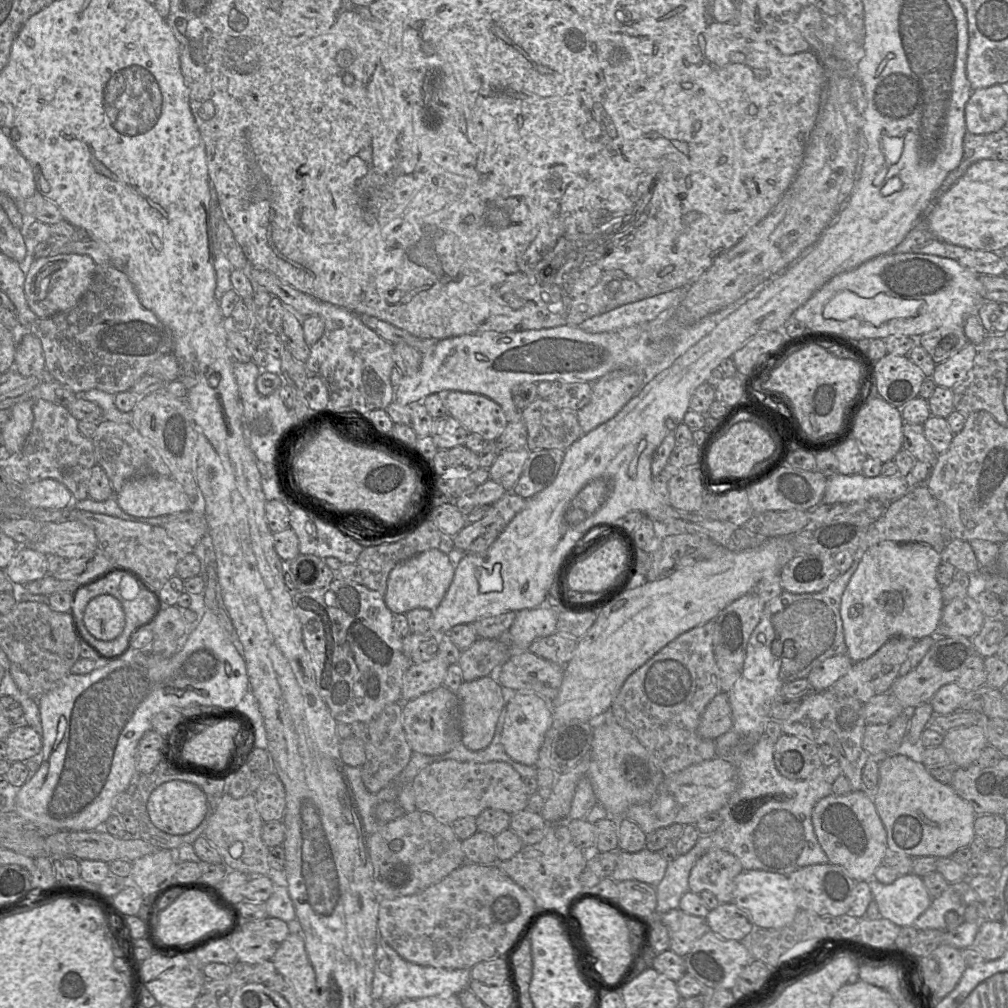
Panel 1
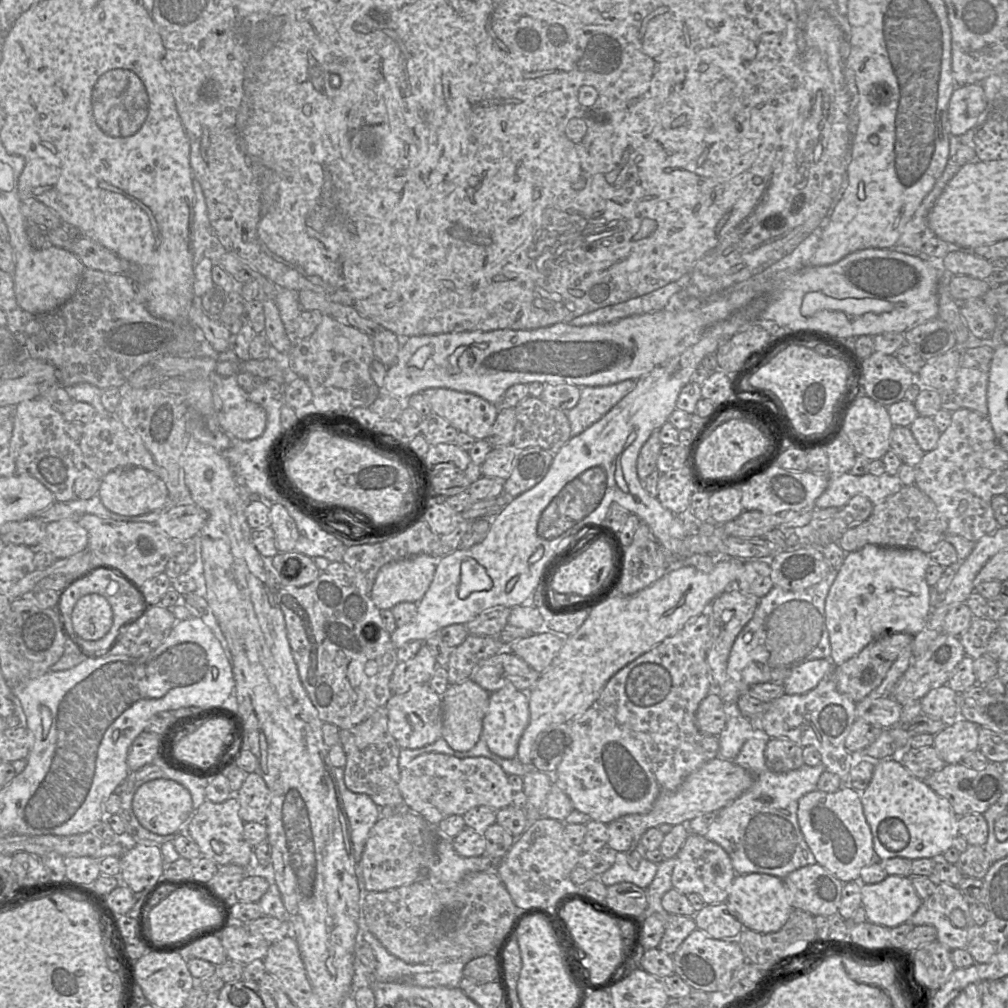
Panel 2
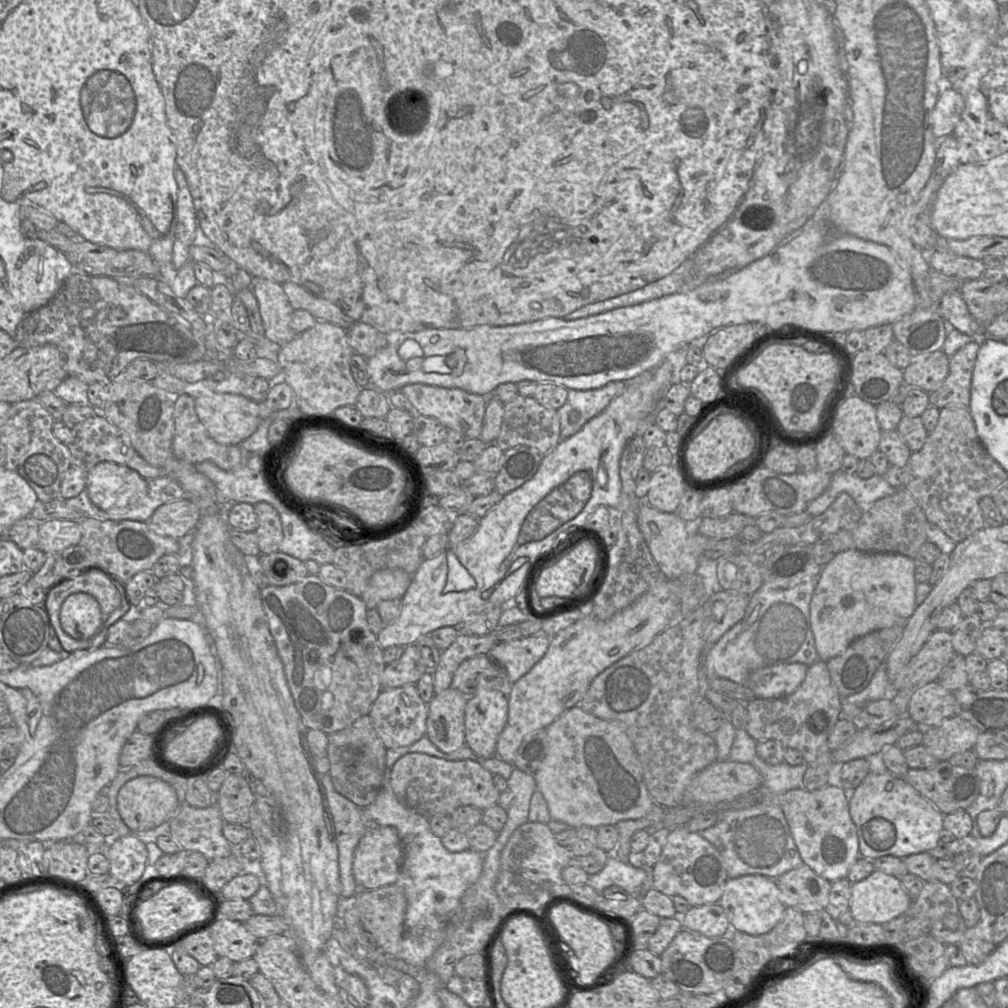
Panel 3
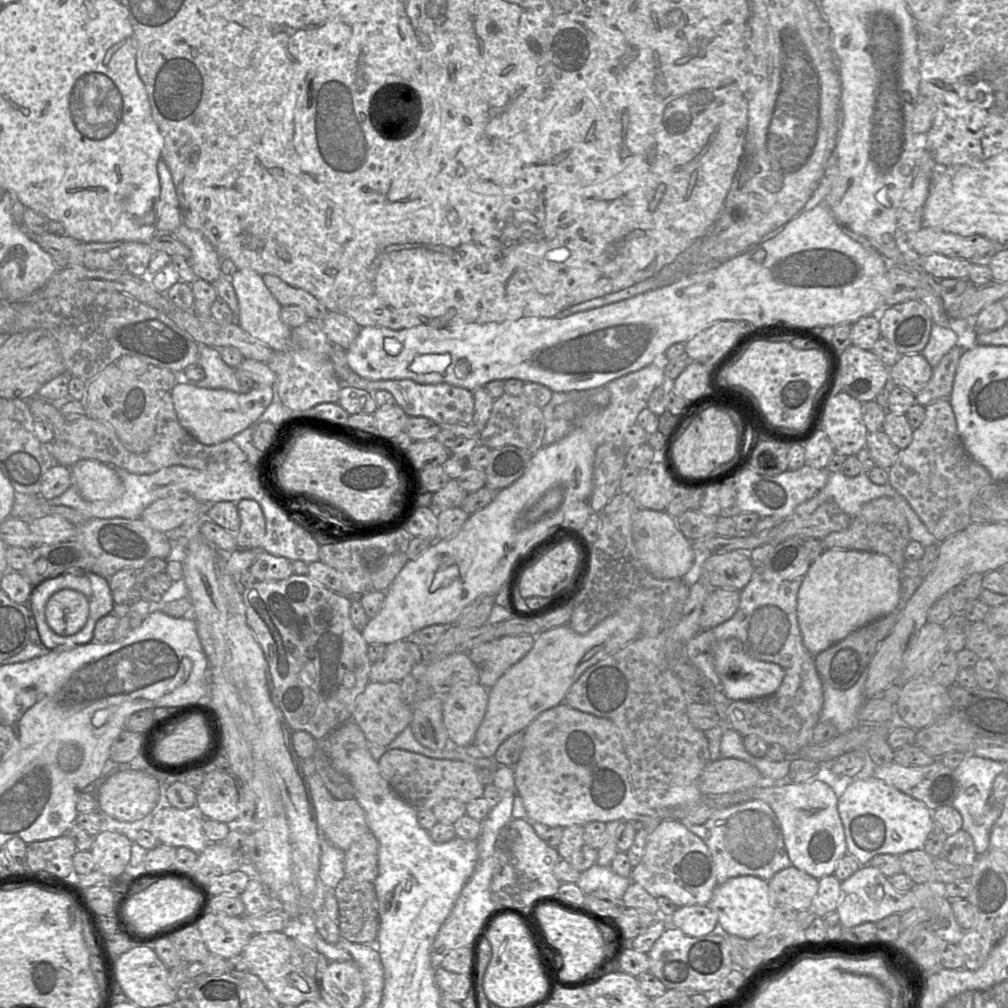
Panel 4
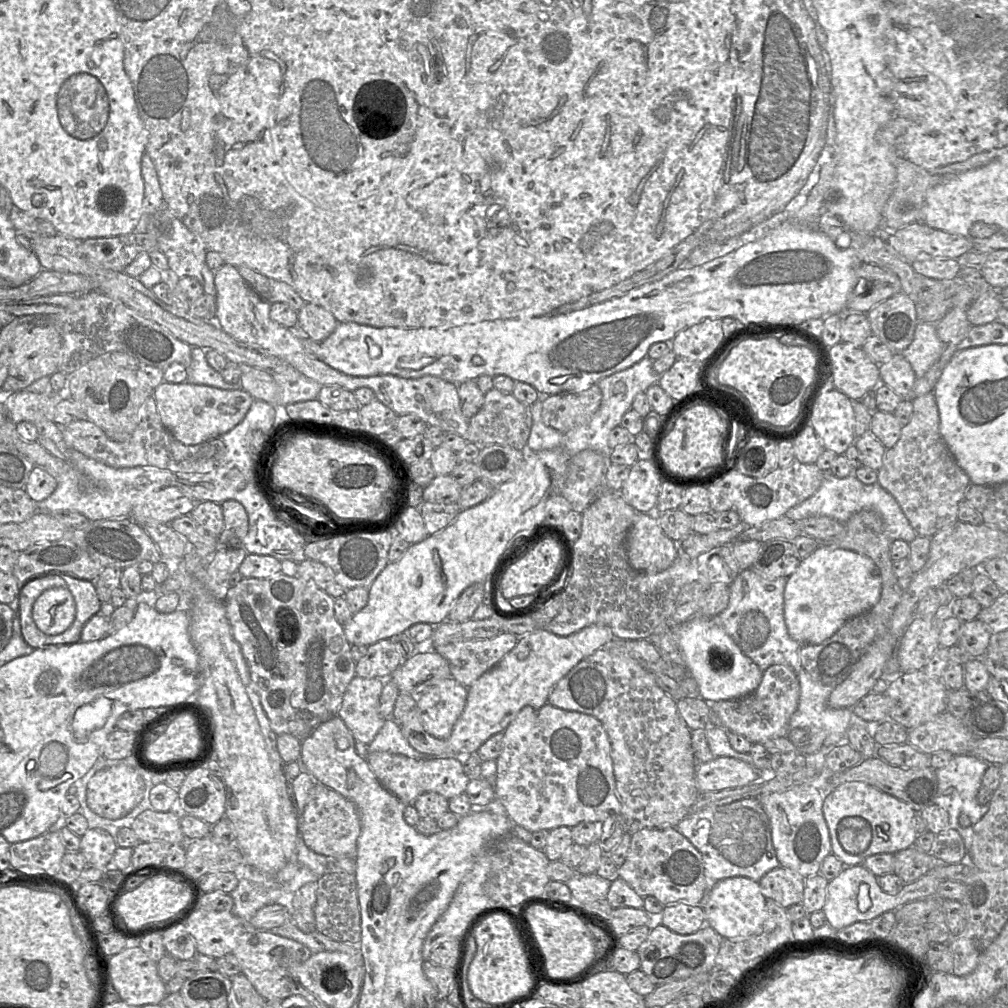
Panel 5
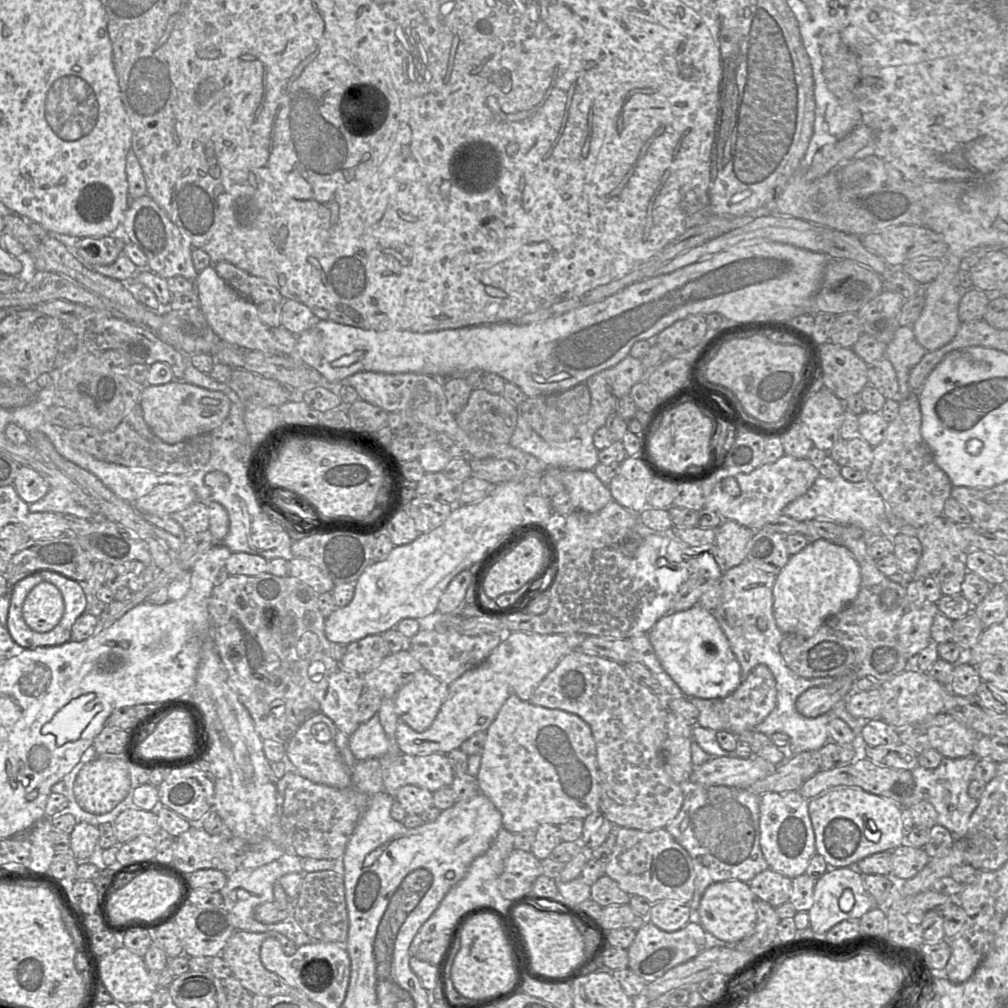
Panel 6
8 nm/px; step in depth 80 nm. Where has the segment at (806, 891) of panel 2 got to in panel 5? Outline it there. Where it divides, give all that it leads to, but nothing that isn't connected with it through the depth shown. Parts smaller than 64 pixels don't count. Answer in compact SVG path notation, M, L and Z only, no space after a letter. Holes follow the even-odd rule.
M778 867L765 874L759 881L767 900L773 900L783 908L801 904L805 878L791 869Z

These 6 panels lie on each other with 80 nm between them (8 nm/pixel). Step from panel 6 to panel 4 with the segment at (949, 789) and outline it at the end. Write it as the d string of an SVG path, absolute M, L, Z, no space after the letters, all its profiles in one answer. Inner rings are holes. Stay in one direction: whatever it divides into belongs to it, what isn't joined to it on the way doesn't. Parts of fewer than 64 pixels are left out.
M967 754L964 761L955 768L959 783L959 792L952 802L952 806L963 818L962 830L966 831L973 839L976 852L979 856L990 849L990 833L993 825L1001 815L1001 804L989 805L989 796L995 778L1005 773L1005 764L971 754Z

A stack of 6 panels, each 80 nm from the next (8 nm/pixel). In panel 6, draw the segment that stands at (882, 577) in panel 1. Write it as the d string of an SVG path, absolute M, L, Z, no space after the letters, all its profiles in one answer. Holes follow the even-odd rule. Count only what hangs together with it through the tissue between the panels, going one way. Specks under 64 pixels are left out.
M825 539L809 540L776 575L773 586L776 624L785 635L812 637L828 617L856 598L860 585L859 564L845 547Z

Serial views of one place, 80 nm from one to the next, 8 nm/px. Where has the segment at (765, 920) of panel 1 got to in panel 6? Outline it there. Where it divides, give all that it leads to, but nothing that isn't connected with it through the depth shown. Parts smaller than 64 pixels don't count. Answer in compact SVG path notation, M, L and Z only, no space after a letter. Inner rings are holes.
M728 880L710 885L704 892L698 909L692 910L692 920L699 922L705 931L726 944L737 944L749 936L757 922L756 896L749 884L739 880Z

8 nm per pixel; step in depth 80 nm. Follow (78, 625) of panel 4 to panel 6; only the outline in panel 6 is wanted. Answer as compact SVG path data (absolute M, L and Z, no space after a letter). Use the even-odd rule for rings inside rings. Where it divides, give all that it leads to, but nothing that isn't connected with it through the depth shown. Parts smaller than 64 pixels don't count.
M41 582L26 596L22 614L30 629L48 632L60 622L64 610L64 600L59 588L51 583Z

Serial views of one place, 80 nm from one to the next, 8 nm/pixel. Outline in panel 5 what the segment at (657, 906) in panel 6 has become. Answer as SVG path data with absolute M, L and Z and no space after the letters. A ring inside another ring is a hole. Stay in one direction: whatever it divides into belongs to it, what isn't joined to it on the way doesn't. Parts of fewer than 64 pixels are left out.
M671 904L667 905L657 918L671 931L680 934L693 934L705 926L706 915L702 905Z

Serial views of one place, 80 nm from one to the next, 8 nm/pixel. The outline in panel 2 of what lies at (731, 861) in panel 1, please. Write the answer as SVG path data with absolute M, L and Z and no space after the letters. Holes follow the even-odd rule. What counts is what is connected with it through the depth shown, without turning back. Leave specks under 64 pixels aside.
M690 832L675 856L672 888L684 895L698 894L706 905L726 903L736 875L729 855L720 845L703 835Z

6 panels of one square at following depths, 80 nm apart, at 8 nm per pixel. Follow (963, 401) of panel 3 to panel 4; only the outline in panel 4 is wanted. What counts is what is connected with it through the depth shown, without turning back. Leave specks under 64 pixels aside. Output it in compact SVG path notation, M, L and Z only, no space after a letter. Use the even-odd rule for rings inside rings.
M954 347L933 368L930 380L916 394L916 402L918 404L926 407L939 400L948 400L952 392L957 366L963 351L963 347Z

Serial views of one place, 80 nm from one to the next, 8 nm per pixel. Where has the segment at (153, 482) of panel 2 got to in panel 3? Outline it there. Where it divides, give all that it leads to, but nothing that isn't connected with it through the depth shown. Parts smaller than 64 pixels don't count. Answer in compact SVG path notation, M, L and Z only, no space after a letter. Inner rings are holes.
M101 462L87 471L84 491L95 506L110 510L144 498L148 491L148 480L128 467Z

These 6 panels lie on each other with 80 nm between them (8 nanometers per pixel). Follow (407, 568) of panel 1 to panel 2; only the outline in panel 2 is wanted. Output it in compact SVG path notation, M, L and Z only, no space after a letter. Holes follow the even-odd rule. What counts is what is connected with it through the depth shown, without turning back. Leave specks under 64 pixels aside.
M419 554L384 565L379 570L370 593L375 606L380 610L391 610L401 602L418 603L433 580L439 559L438 556Z

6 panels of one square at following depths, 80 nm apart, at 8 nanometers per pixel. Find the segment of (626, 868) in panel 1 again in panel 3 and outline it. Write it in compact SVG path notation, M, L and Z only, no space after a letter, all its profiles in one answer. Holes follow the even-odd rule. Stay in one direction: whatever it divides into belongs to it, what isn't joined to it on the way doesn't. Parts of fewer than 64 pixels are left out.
M609 857L604 868L593 875L590 875L586 884L596 891L609 886L618 886L630 893L640 896L642 894L642 885L647 878L647 872L642 868L637 868L615 857Z

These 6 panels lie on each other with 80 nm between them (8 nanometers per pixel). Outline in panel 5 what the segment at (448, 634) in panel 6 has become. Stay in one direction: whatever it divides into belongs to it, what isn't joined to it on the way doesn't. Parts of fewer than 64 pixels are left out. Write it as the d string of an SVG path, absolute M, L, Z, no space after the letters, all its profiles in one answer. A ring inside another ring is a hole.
M502 632L492 638L450 643L433 650L449 663L451 678L470 686L510 652L518 640L518 636Z

